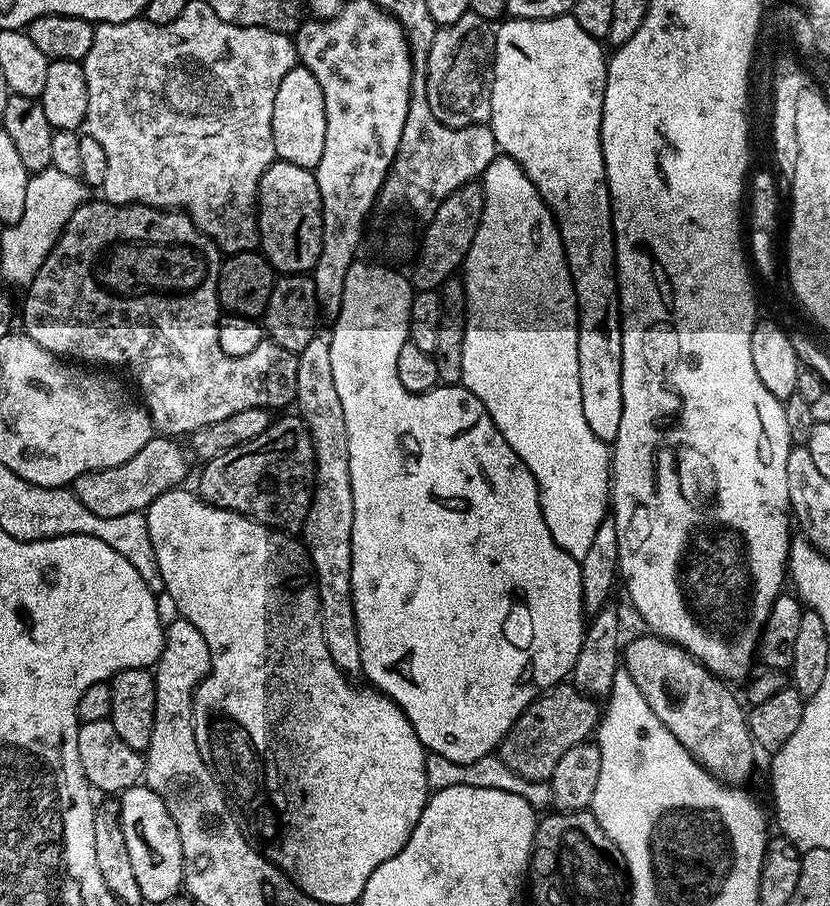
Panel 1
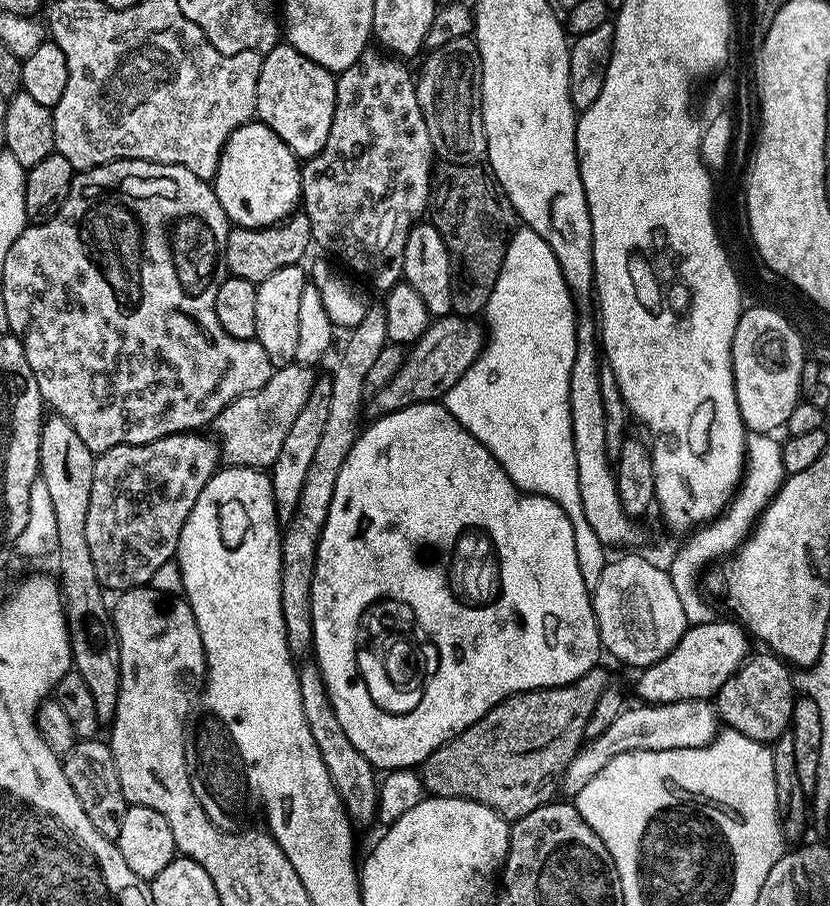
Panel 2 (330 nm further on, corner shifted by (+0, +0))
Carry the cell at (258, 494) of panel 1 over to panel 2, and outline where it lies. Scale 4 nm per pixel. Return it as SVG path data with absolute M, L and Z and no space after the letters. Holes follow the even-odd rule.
M437 316L431 321L422 334L422 338L411 345L410 351L404 357L404 365L371 397L370 408L376 411L377 417L388 416L403 408L415 404L430 404L443 401L452 387L474 366L480 357L486 343L486 328L479 319L466 316Z

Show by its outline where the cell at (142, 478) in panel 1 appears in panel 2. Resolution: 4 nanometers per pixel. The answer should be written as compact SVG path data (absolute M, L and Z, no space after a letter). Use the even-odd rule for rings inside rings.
M295 362L275 369L270 382L266 382L262 390L240 396L218 413L214 421L214 436L225 465L271 469L282 450L282 442L286 442L286 434L290 434L290 426L294 426L294 418L298 418L298 410L306 406L306 398L310 398L312 387L316 385L318 376L312 372L315 371L309 365Z

